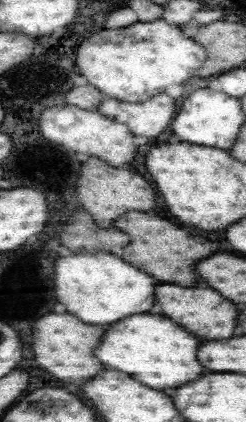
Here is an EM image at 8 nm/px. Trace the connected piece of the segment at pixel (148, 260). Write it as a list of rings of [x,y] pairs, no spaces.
[[[137,210],[123,214],[121,218],[117,218],[117,222],[113,222],[113,226],[131,238],[131,242],[121,252],[121,258],[125,258],[125,262],[133,262],[133,266],[141,266],[141,270],[153,274],[153,278],[157,278],[159,282],[177,282],[177,286],[195,286],[199,282],[193,270],[195,264],[201,258],[207,258],[215,252],[209,240],[193,236],[185,228],[171,224],[165,218],[143,214]]]

